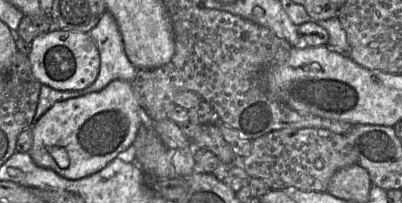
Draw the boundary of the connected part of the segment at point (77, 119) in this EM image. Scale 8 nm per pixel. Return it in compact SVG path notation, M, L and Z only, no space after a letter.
M114 80L98 92L56 102L32 126L33 143L28 151L34 163L69 180L78 180L104 169L120 153L127 151L143 124L143 108L131 82Z

